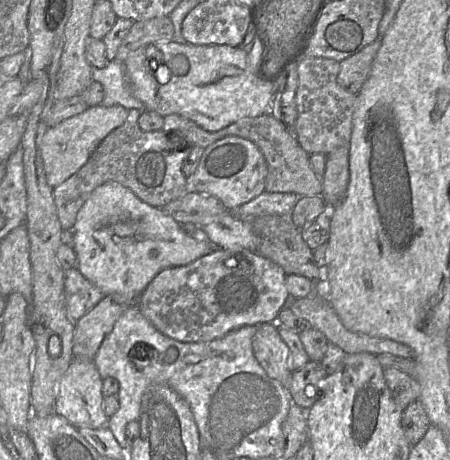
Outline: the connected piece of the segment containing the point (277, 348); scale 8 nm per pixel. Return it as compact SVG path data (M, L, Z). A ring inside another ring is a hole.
M277 323L258 325L252 340L253 353L269 377L285 386L291 376L289 349L279 334Z

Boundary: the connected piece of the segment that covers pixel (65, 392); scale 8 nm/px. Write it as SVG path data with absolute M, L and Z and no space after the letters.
M74 357L61 377L55 401L54 412L66 419L76 428L102 428L108 426L109 417L103 409L103 379L94 360Z

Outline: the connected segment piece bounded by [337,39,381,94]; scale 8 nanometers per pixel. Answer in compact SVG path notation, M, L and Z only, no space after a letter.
M377 39L356 54L342 60L337 76L338 84L348 92L357 94L369 76L380 45L381 41Z

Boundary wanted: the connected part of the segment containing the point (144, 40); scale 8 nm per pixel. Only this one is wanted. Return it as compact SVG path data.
M169 16L134 22L117 51L116 60L124 62L131 52L149 43L170 42L173 35L174 26Z

